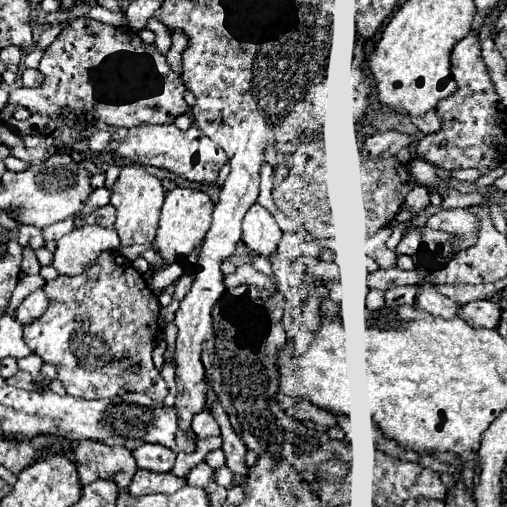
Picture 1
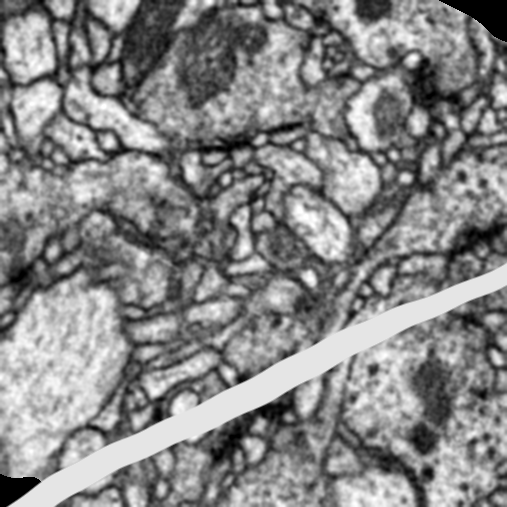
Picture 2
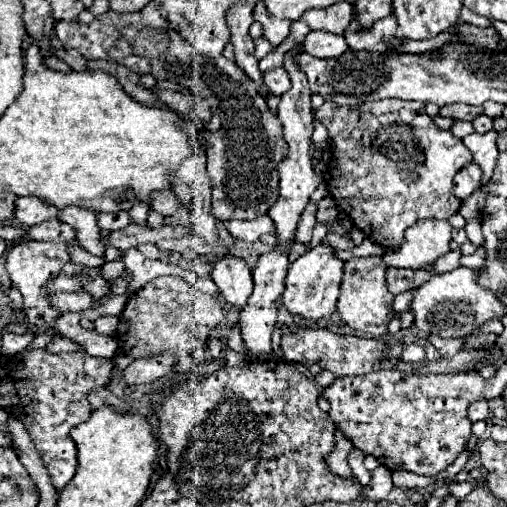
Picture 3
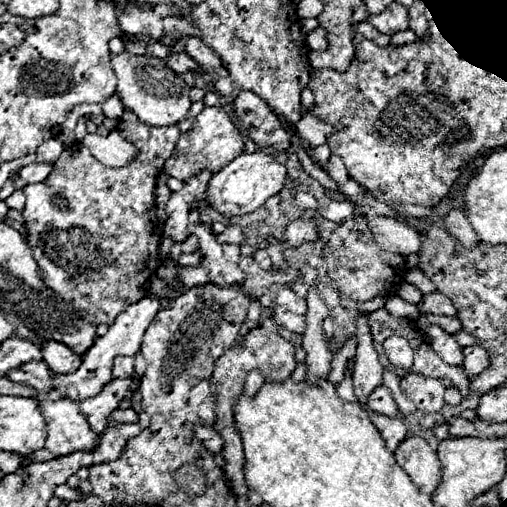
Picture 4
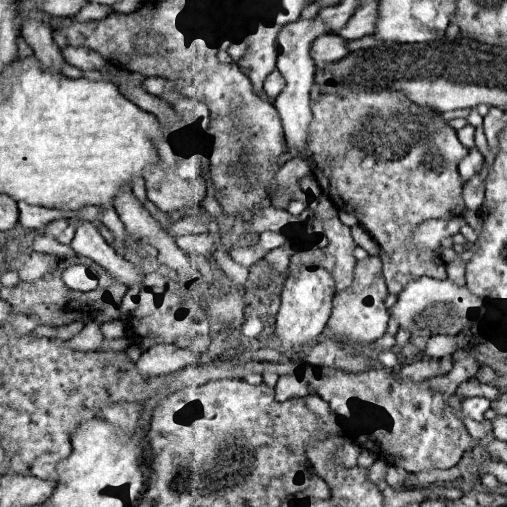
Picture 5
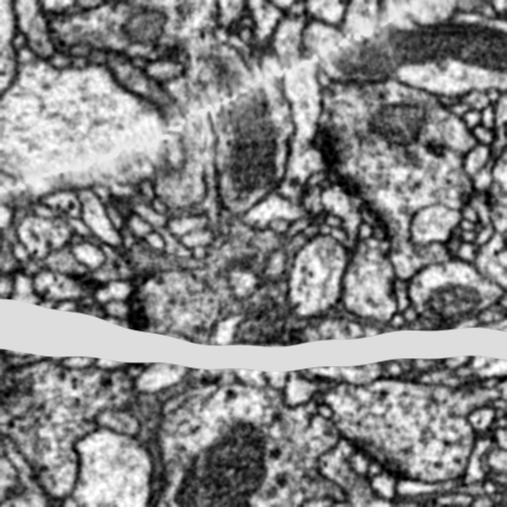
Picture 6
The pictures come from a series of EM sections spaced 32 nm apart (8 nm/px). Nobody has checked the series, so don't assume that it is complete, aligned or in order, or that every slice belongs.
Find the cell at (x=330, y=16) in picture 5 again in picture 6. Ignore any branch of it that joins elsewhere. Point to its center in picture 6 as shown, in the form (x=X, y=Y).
(x=330, y=7)

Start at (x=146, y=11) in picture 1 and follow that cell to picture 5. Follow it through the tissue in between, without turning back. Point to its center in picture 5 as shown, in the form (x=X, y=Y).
(x=378, y=470)

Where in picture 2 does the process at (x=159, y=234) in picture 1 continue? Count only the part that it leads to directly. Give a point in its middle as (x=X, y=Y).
(x=329, y=233)

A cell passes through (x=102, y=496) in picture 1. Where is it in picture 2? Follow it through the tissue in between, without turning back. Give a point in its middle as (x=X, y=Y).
(x=99, y=36)

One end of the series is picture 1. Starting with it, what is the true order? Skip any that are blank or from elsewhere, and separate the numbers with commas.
1, 3, 6, 4, 5, 2

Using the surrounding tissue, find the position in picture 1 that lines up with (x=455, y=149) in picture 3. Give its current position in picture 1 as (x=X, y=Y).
(x=38, y=343)

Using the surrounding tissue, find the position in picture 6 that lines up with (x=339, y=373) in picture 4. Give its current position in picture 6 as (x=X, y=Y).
(x=117, y=206)

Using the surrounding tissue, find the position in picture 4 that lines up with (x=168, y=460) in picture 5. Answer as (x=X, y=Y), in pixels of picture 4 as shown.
(x=455, y=158)

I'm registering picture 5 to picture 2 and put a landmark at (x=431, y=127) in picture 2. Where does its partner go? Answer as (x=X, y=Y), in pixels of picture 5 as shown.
(x=444, y=359)

